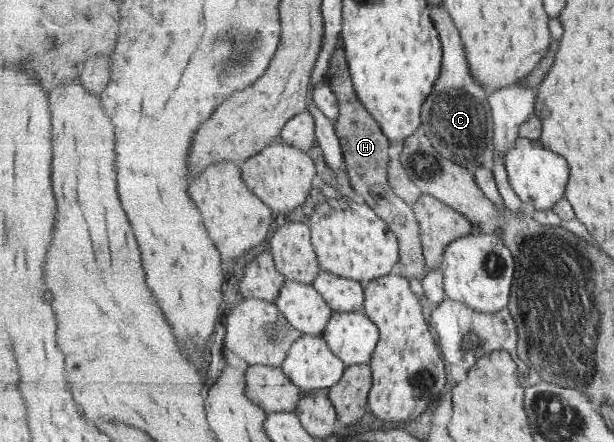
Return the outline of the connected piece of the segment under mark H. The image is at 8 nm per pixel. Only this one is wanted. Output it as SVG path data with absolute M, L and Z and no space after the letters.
M337 47L333 57L330 61L327 84L335 92L340 103L339 117L335 121L335 126L344 151L349 182L355 187L354 190L357 191L359 199L369 204L396 233L400 244L400 261L405 267L401 276L407 280L424 281L428 273L422 247L422 229L413 207L409 203L405 203L399 195L395 195L395 191L389 187L389 181L387 181L387 167L389 167L389 159L391 159L389 157L391 139L387 137L386 133L383 133L382 126L360 100L350 74L346 49Z

